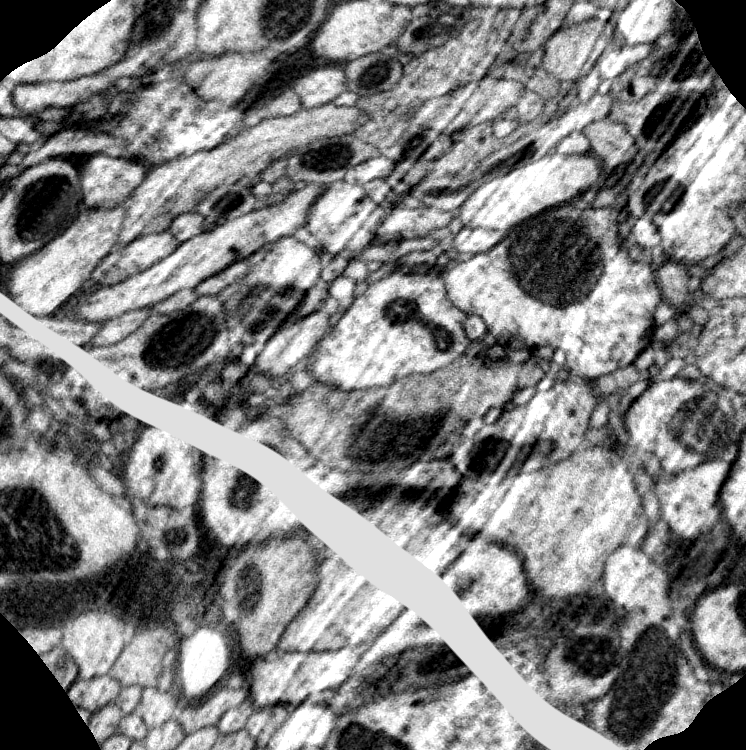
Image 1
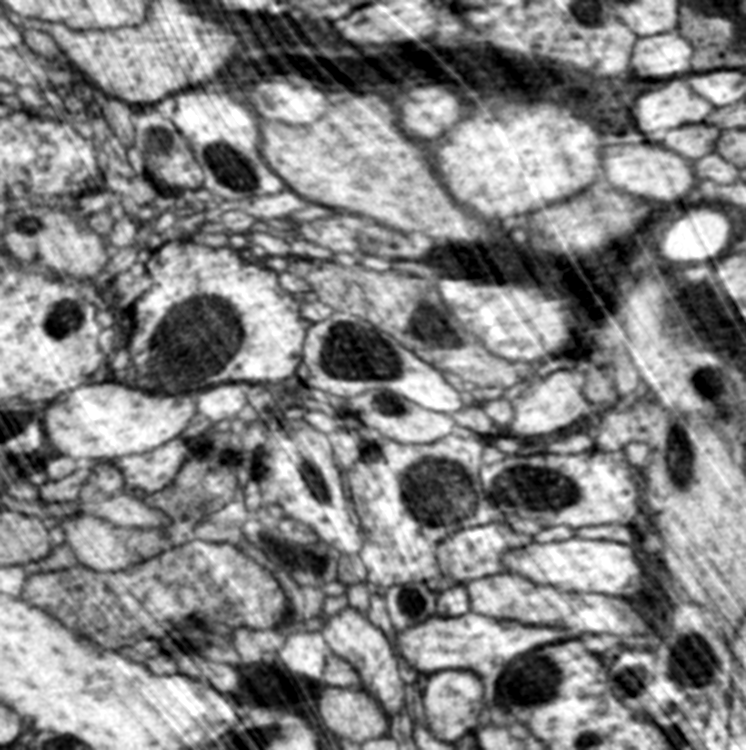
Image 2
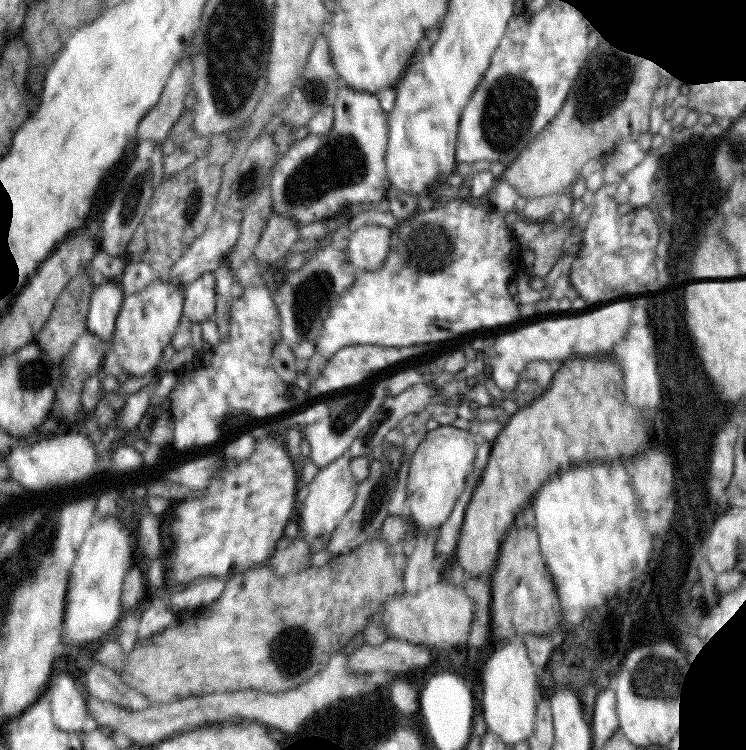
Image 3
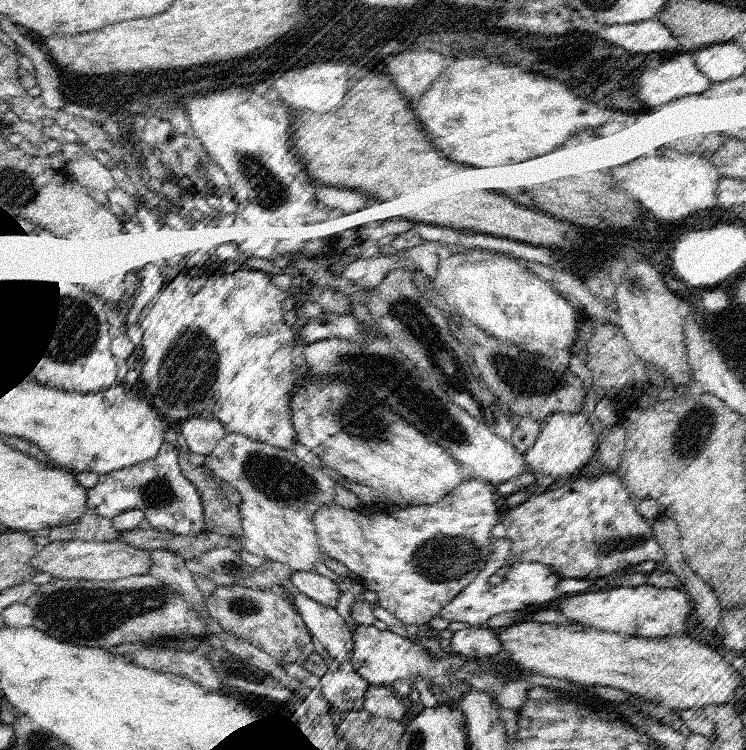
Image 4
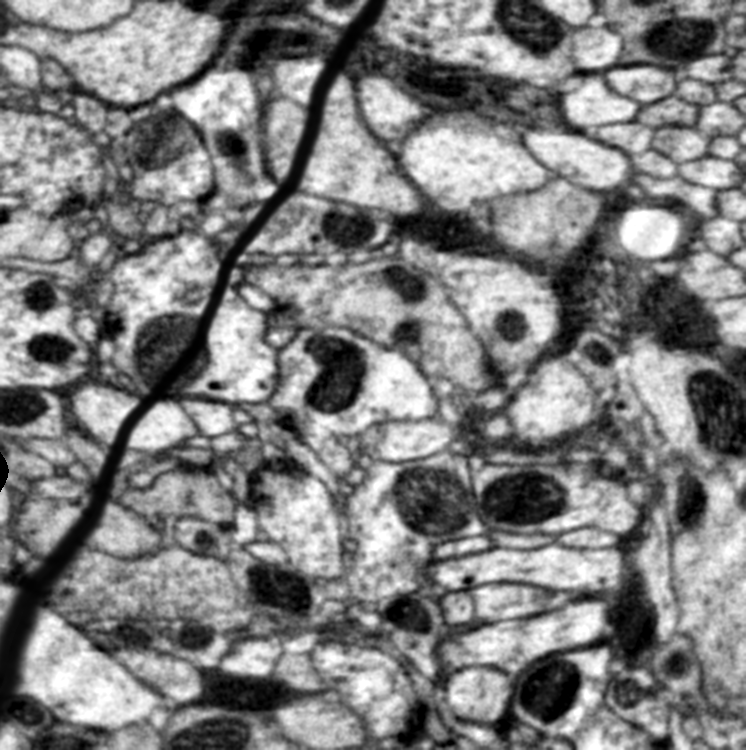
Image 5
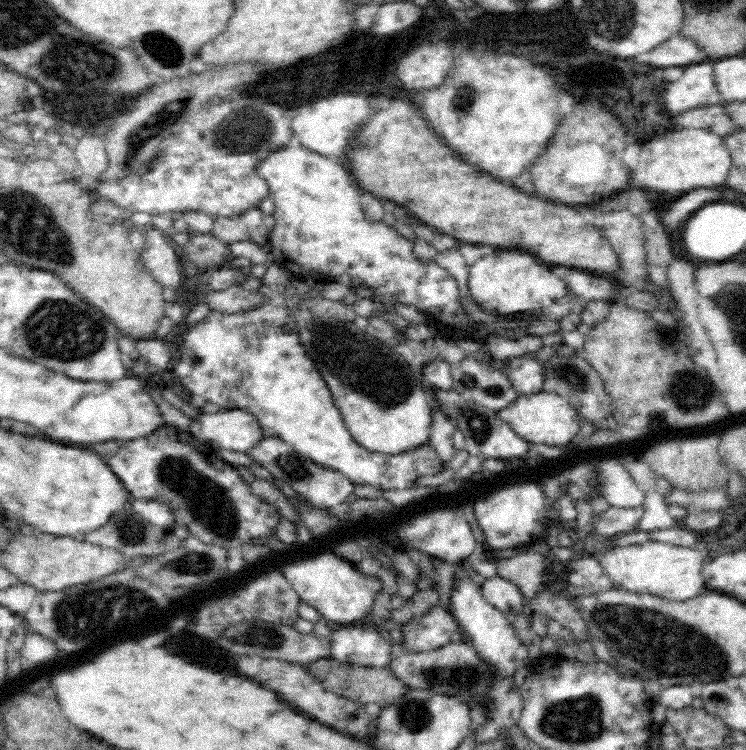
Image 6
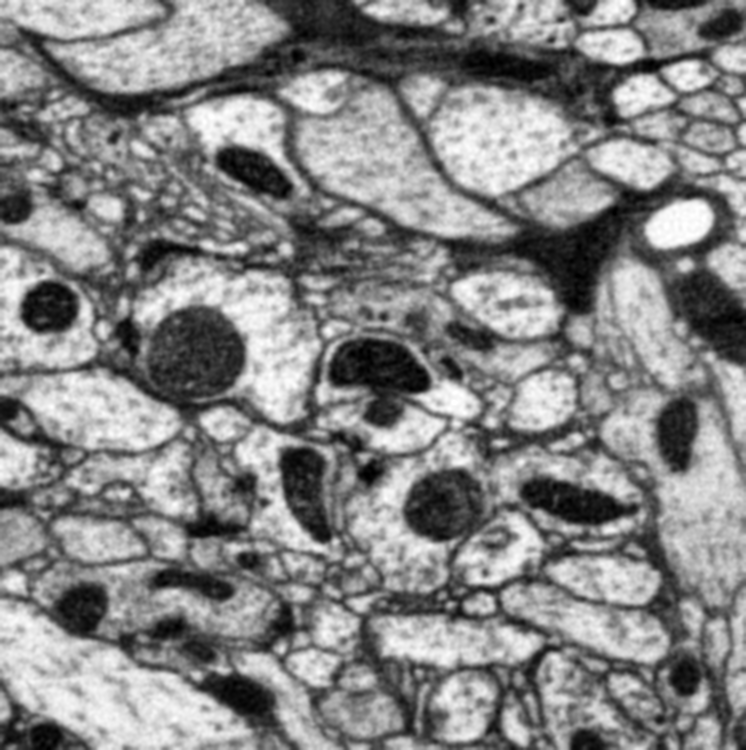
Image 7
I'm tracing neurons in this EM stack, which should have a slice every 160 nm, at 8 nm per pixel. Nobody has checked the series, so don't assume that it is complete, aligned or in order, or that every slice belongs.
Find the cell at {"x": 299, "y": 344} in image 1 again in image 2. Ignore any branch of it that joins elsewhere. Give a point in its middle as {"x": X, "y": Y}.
{"x": 395, "y": 416}

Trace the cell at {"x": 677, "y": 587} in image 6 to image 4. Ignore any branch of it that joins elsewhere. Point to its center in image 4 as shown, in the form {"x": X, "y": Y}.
{"x": 645, "y": 611}

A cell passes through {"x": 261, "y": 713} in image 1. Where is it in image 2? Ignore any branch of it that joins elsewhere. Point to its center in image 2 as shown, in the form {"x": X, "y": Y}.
{"x": 697, "y": 140}

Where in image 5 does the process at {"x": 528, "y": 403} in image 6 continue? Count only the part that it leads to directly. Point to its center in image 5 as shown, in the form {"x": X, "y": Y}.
{"x": 557, "y": 399}

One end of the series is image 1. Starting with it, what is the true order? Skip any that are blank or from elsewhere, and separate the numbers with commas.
1, 5, 2, 7, 4, 3, 6

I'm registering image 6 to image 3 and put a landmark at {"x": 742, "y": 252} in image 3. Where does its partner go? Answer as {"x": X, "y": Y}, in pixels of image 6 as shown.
{"x": 179, "y": 34}

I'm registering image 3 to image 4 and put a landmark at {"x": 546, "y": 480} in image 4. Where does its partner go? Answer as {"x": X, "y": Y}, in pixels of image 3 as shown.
{"x": 304, "y": 485}

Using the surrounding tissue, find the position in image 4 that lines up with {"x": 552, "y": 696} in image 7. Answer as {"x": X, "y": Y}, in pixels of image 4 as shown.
{"x": 534, "y": 726}

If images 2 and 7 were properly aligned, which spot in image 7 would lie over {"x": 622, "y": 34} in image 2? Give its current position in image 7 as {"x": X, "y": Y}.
{"x": 574, "y": 27}

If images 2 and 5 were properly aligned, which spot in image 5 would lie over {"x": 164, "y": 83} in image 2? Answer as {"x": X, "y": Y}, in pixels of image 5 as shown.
{"x": 175, "y": 79}

